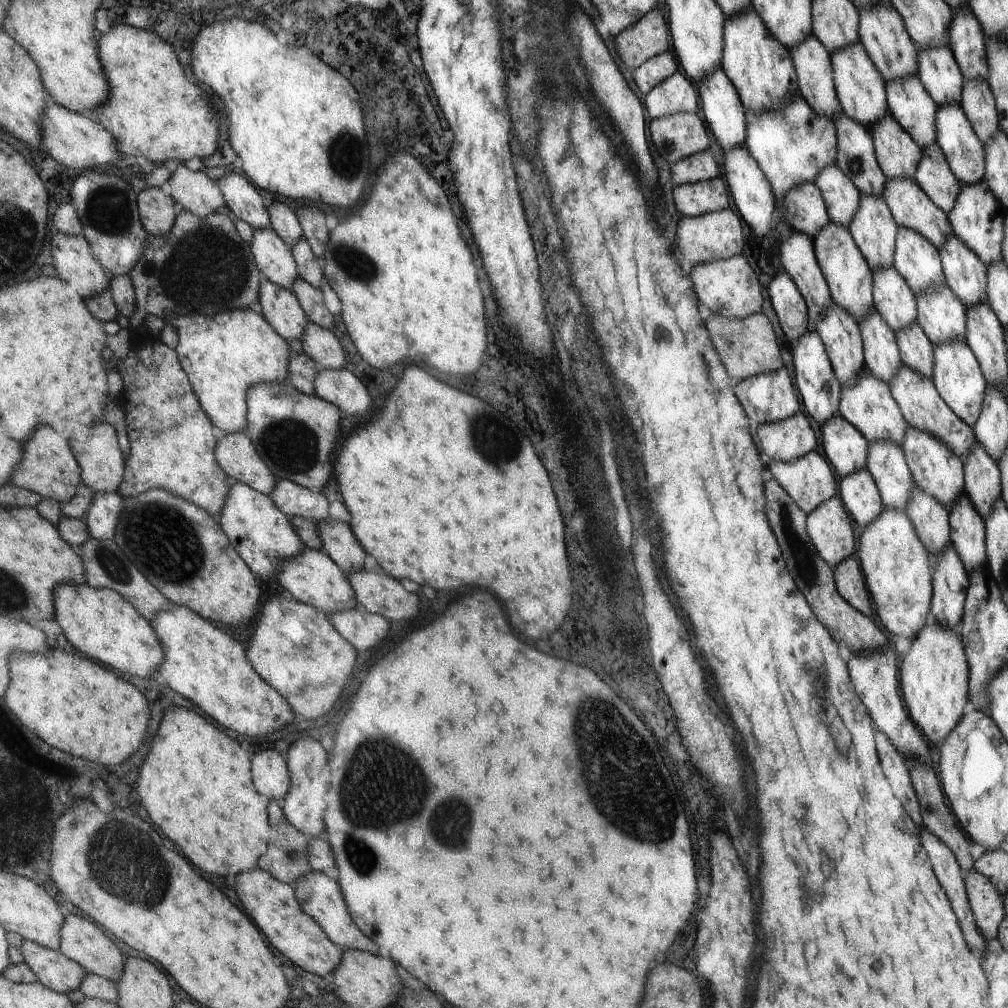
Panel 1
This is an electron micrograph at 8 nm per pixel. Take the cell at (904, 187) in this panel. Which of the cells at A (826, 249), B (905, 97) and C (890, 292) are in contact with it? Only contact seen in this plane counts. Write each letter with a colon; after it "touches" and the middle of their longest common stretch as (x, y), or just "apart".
A: apart
B: apart
C: apart

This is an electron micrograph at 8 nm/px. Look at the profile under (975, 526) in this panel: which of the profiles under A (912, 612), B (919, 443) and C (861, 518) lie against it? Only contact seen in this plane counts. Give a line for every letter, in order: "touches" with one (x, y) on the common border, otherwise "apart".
A: apart
B: touches (954, 501)
C: apart

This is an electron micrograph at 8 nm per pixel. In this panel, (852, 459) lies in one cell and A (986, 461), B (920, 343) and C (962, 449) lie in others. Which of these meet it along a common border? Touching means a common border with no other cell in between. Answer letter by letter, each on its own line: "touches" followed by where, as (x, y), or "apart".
A: apart
B: apart
C: apart

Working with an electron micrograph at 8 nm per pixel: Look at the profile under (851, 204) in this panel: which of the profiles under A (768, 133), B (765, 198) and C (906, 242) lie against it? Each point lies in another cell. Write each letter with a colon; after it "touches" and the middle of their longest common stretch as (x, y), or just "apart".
A: touches (821, 170)
B: apart
C: apart

